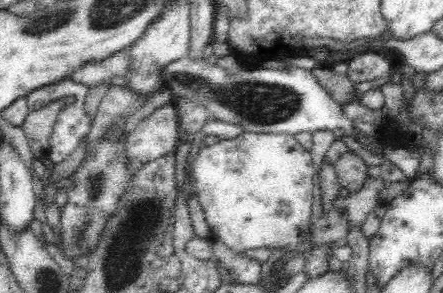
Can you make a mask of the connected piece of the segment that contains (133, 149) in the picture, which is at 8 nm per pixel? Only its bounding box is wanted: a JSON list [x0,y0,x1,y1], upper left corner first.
[125,103,178,164]

